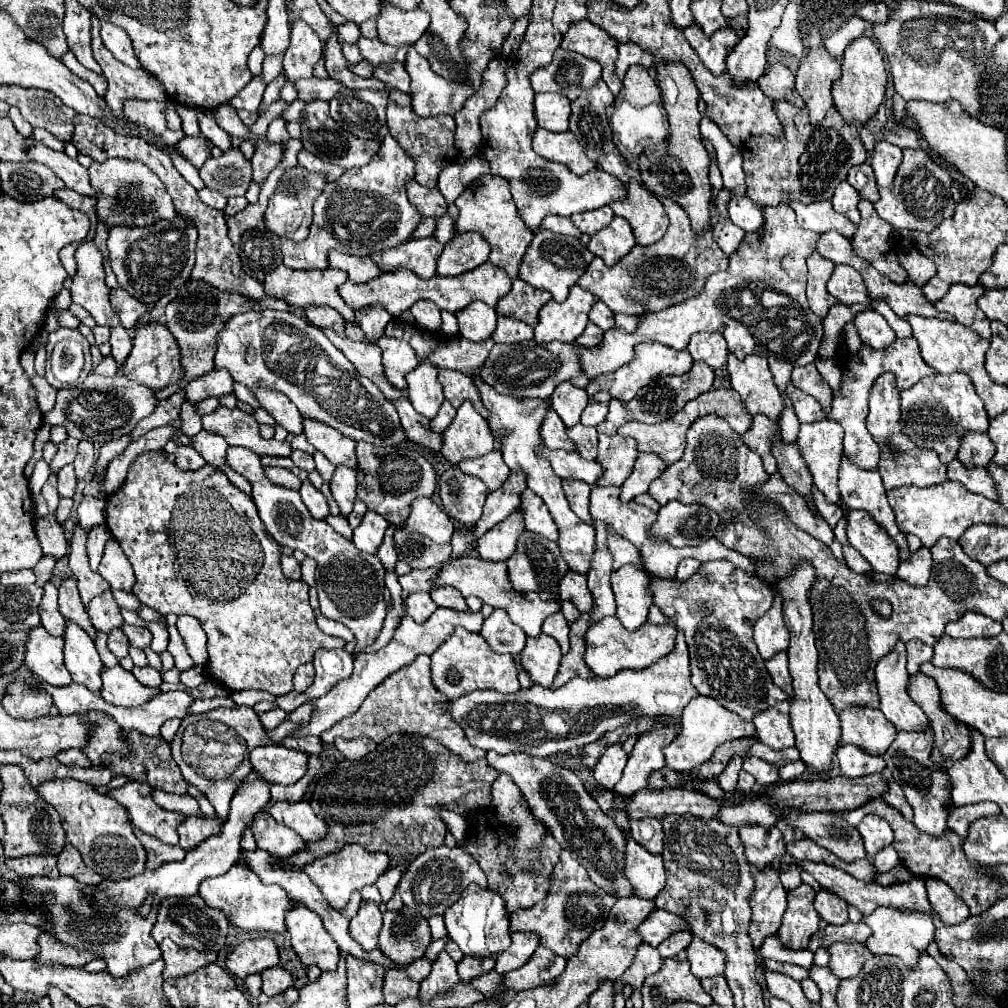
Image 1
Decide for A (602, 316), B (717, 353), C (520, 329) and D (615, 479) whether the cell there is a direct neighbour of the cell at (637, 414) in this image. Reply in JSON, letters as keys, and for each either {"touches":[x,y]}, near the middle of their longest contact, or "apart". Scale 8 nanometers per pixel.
{"A":"apart","B":{"touches":[705,363]},"C":"apart","D":{"touches":[607,434]}}

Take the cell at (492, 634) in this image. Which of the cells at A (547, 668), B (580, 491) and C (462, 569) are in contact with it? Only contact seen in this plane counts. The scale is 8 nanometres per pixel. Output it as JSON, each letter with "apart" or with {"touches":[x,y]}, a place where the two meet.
{"A":{"touches":[524,645]},"B":"apart","C":{"touches":[512,620]}}

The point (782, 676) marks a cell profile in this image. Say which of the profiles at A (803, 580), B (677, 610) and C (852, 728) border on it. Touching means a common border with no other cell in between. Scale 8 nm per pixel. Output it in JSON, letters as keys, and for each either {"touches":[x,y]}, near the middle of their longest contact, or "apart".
{"A":{"touches":[789,673]},"B":{"touches":[773,682]},"C":"apart"}

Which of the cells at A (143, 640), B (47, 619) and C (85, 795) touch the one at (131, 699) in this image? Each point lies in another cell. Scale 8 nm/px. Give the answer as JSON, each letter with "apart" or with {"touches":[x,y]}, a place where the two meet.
{"A":"apart","B":"apart","C":"apart"}

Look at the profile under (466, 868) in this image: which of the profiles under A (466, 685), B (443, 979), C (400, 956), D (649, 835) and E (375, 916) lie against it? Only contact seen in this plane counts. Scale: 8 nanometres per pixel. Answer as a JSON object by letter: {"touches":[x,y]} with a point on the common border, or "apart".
{"A":"apart","B":"apart","C":{"touches":[417,911]},"D":"apart","E":"apart"}

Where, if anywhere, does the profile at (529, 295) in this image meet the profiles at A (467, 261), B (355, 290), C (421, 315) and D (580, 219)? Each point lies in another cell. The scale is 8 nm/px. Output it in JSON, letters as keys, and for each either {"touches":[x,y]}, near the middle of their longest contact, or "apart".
{"A":"apart","B":{"touches":[506,293]},"C":"apart","D":"apart"}

